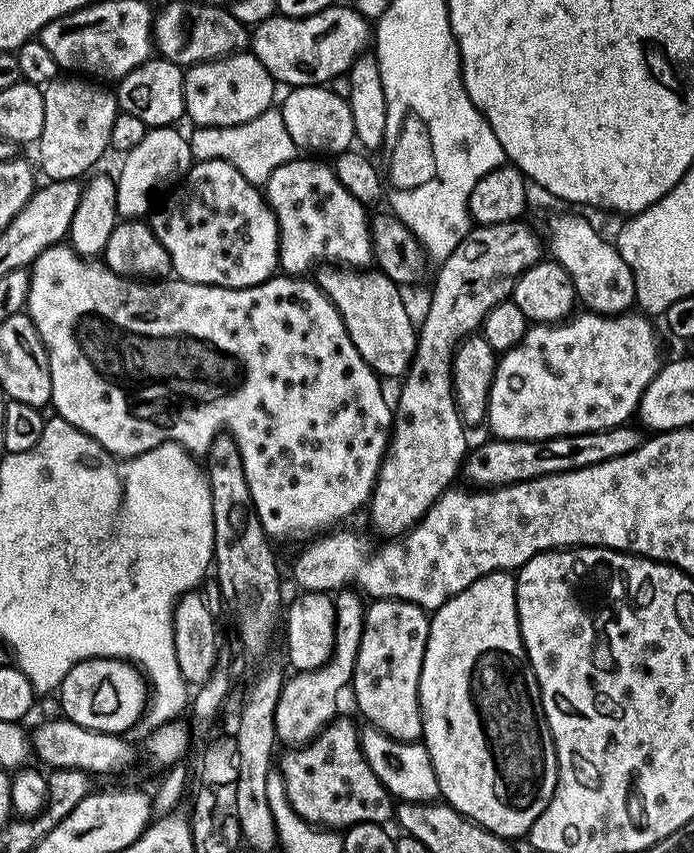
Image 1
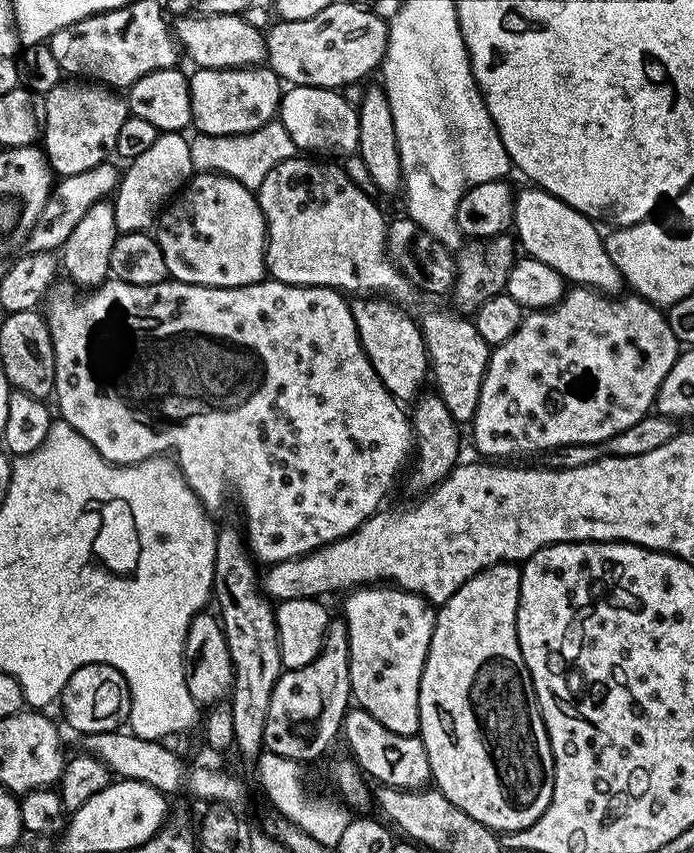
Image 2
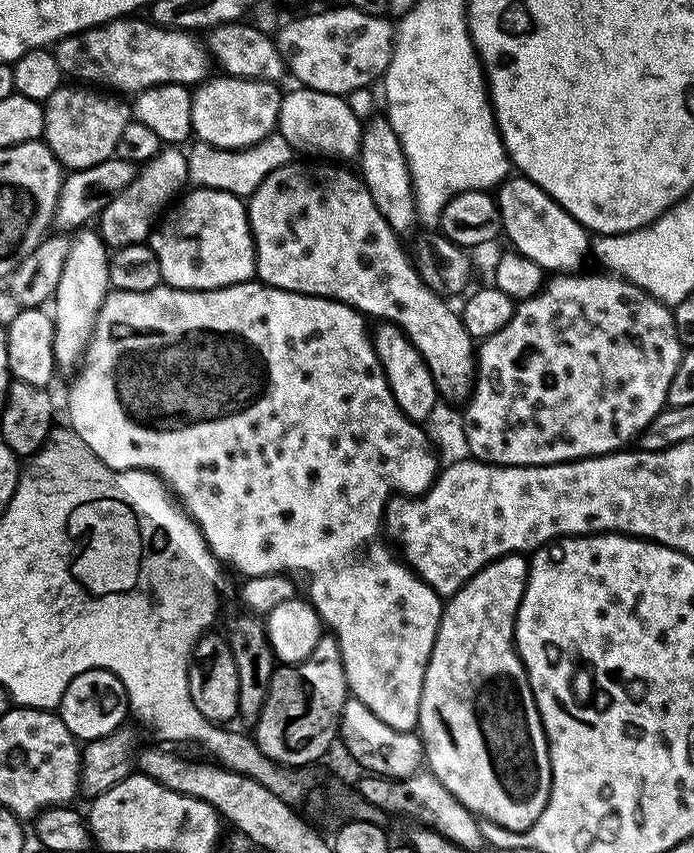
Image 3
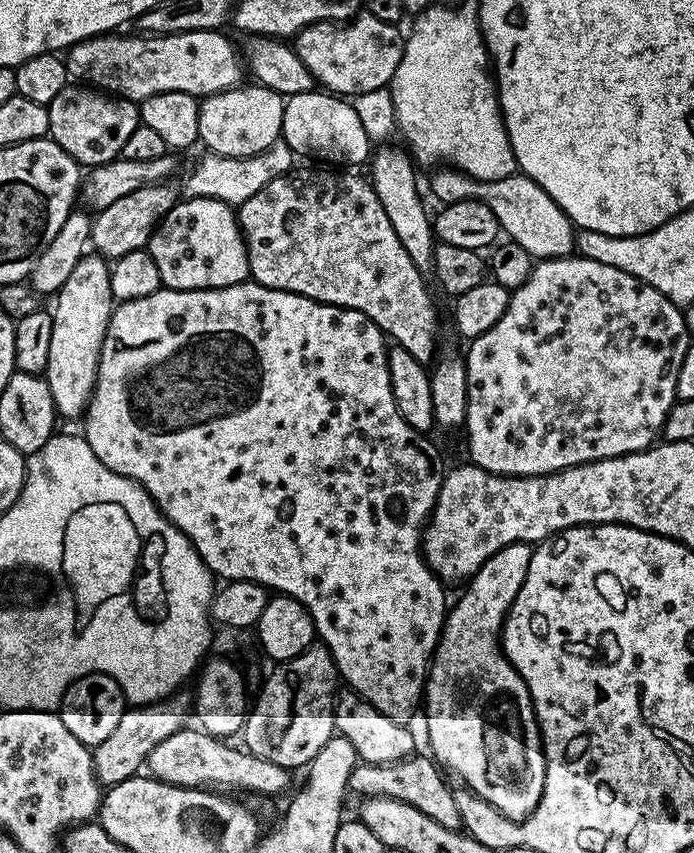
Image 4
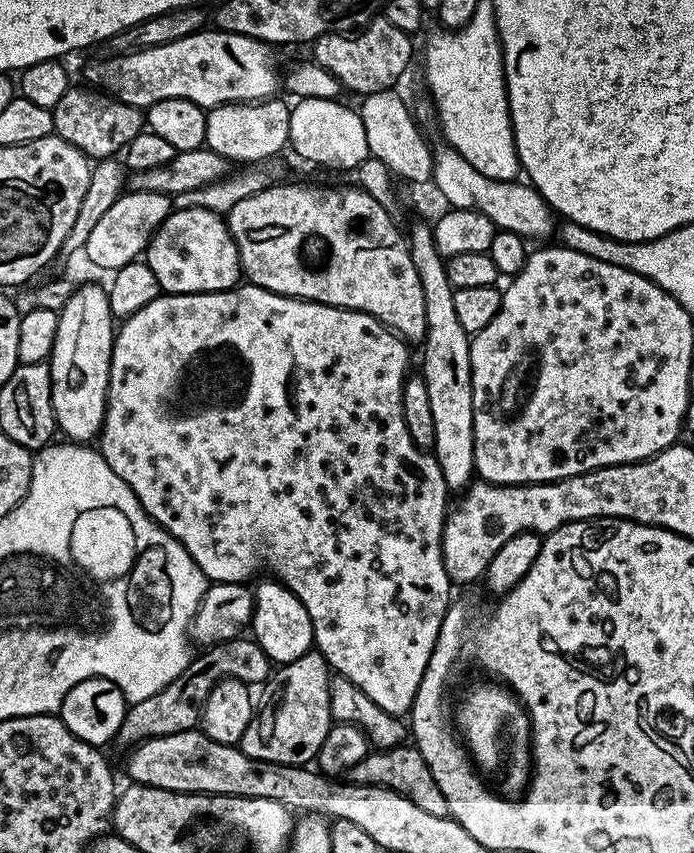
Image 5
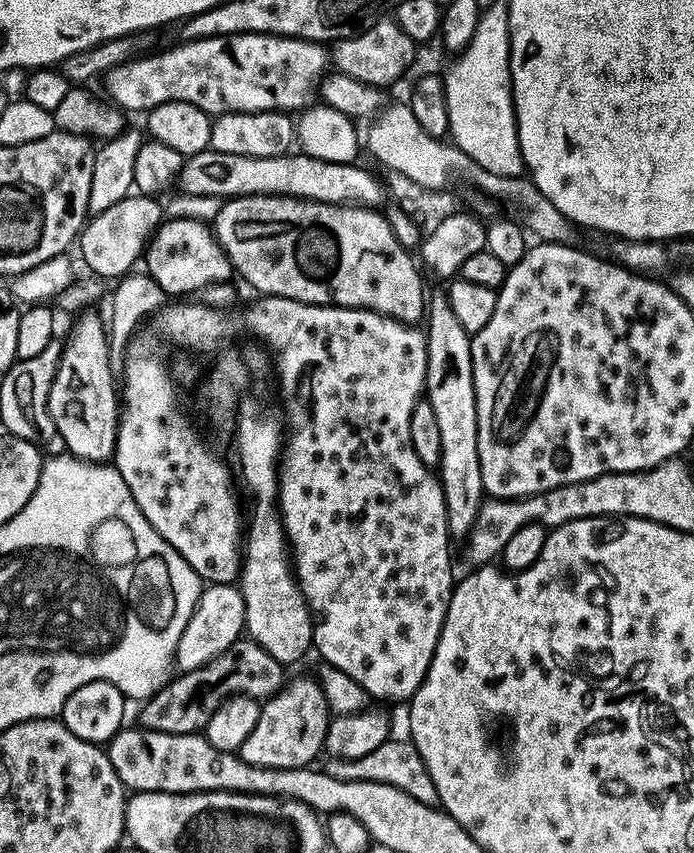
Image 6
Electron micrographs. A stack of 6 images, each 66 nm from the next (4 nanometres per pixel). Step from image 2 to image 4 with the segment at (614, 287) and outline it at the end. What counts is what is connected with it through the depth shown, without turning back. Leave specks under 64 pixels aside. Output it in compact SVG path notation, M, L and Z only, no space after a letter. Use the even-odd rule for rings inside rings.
M451 166L437 169L430 188L442 204L467 199L482 201L494 211L501 231L513 242L528 251L533 259L556 259L568 256L575 249L575 227L568 215L536 182L524 173L515 172L506 178L476 180Z

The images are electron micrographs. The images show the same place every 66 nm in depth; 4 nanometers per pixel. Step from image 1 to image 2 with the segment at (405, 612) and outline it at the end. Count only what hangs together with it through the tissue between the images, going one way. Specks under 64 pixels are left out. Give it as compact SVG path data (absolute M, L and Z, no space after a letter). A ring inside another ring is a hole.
M361 586L345 596L348 597L344 600L342 619L348 623L350 638L351 699L378 718L386 730L394 730L394 734L417 735L420 730L420 679L430 650L437 609L413 592L404 592L395 586Z

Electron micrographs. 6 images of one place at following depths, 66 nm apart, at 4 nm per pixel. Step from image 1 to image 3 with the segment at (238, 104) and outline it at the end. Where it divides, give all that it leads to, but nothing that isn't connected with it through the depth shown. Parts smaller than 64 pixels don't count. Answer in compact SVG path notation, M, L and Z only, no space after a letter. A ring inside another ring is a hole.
M219 75L195 85L190 106L192 136L214 148L242 149L252 147L275 133L280 119L281 89L276 89L279 87L271 80Z

